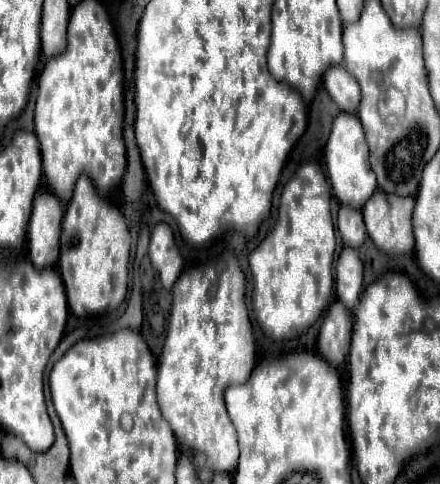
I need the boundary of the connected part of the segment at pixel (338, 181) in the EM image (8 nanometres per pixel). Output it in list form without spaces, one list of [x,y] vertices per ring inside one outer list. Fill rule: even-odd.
[[[338,113],[332,121],[332,131],[326,143],[326,167],[328,177],[332,183],[332,189],[340,203],[346,203],[350,207],[360,209],[364,205],[364,199],[376,191],[376,177],[372,175],[370,163],[368,163],[368,143],[364,127],[356,113]]]

